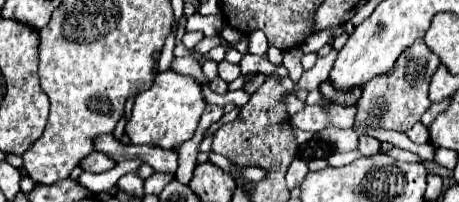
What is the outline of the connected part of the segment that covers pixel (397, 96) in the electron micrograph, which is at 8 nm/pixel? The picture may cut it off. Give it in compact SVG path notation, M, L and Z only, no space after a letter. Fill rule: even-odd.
M422 41L410 45L398 57L396 65L392 67L392 73L374 77L372 81L368 81L368 85L362 87L362 97L356 103L358 109L356 125L374 127L374 129L394 129L394 131L412 129L432 105L428 97L428 85L438 67L440 67L440 59Z

